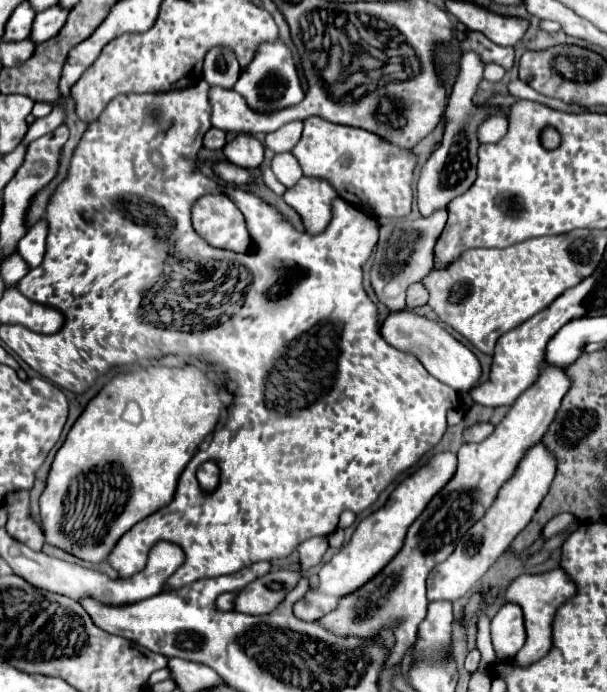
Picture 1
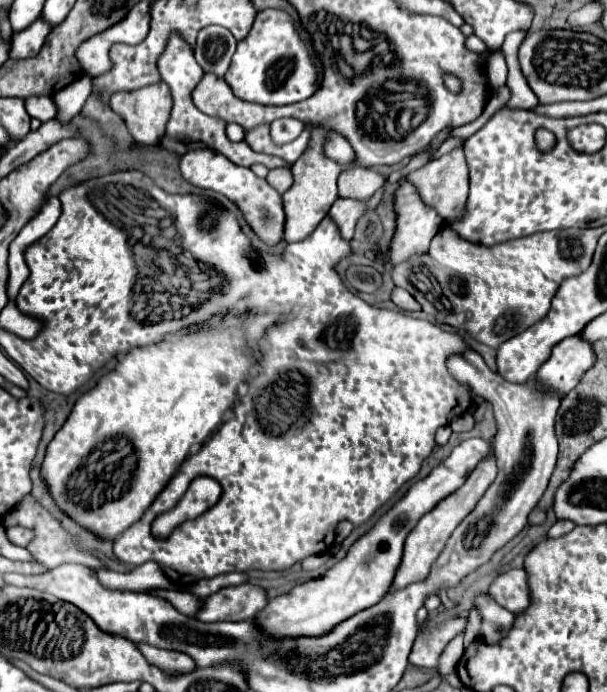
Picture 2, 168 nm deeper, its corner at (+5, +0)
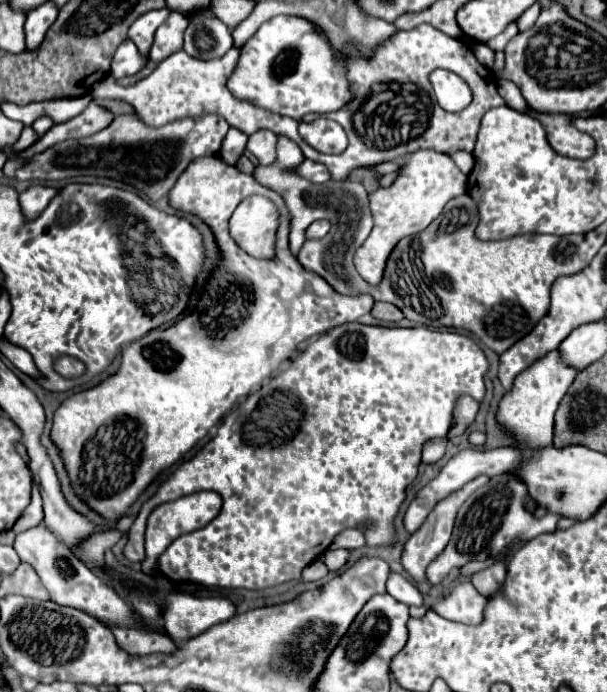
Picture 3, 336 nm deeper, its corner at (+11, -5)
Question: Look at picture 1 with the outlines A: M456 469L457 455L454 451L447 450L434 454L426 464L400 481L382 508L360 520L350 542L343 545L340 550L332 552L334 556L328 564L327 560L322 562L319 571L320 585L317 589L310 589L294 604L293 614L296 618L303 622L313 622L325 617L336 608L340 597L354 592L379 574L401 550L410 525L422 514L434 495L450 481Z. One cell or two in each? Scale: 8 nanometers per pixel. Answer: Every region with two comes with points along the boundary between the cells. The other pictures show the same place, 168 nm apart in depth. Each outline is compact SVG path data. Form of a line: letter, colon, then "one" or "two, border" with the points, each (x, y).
A: one

